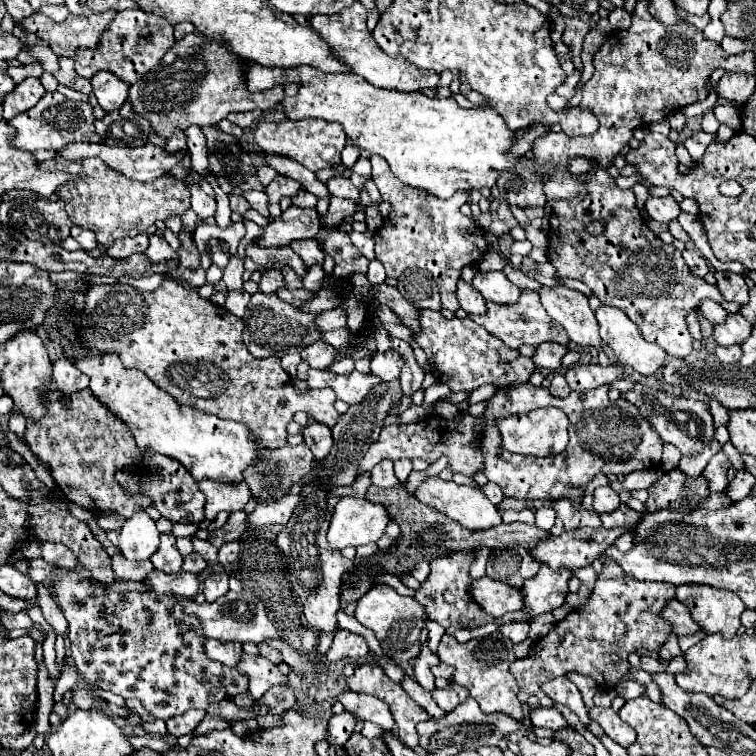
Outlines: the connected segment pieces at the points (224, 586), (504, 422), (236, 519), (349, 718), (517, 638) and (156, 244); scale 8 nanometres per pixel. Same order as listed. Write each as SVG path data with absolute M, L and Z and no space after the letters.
M212 573L206 581L204 581L204 591L206 601L214 603L218 597L228 593L228 575L226 573Z
M536 409L534 413L528 413L526 417L508 417L508 419L496 419L494 427L498 429L502 437L502 449L510 453L524 453L534 457L546 457L554 453L562 453L568 445L568 423L566 415L560 409Z
M246 511L232 513L232 515L228 517L228 521L224 523L222 529L210 533L208 543L212 543L214 547L222 547L222 545L228 543L228 541L238 541L238 537L240 537L244 531L250 529L246 521L248 521L248 513L246 513Z
M348 711L340 713L340 715L332 715L330 721L328 721L328 743L330 745L336 745L336 747L342 747L348 737L352 735L354 731L354 725L356 725L356 717Z
M516 621L516 623L508 623L508 625L500 625L498 627L498 631L506 637L506 639L510 639L512 643L520 643L520 641L524 641L526 637L528 637L528 623L526 621Z
M152 235L150 237L150 245L146 249L146 257L150 257L150 261L156 263L156 261L164 261L164 259L174 259L178 255L176 255L176 251L170 249L170 245L166 243L164 237Z

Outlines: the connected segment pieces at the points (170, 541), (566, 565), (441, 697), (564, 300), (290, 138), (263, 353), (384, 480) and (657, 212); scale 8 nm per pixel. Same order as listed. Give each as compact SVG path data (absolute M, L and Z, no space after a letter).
M172 533L160 535L160 547L150 559L158 571L164 573L178 573L182 567L182 555L176 549L176 537Z
M572 529L562 533L560 537L550 537L540 541L536 547L528 549L530 557L538 563L548 565L550 569L570 569L576 571L580 567L590 565L602 555L602 549L614 545L616 537L620 537L628 529Z
M448 683L444 689L434 689L434 691L432 691L432 697L434 697L434 701L436 701L442 709L452 711L456 705L460 705L460 703L468 697L468 693L466 693L466 689L464 689L462 685L458 685L458 683Z
M544 287L540 301L548 315L556 319L568 333L570 341L582 347L608 351L608 343L598 335L598 321L594 311L588 307L586 295L568 287Z
M300 119L300 121L260 121L254 131L254 141L266 153L278 153L290 157L310 171L318 171L330 165L340 163L340 151L346 145L346 133L340 129L338 123L328 123L324 119Z
M262 291L254 293L248 307L246 307L242 321L244 321L246 347L258 359L264 359L264 357L270 357L270 355L282 357L286 353L302 351L306 345L320 339L318 329L314 329L314 315L302 313L298 307L278 299L276 293L268 293L268 295L262 293Z
M390 459L380 461L380 463L372 469L370 479L372 479L372 483L378 485L378 487L392 487L392 485L398 485L398 483L400 483L400 481L396 479L396 475L394 475L392 461L390 461Z
M666 195L666 197L648 197L646 201L646 211L648 215L658 221L658 223L670 223L674 219L678 219L680 215L680 205L676 203L676 199L672 195Z

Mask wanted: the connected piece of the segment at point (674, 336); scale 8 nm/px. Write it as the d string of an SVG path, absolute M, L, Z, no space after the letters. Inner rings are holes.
M596 171L594 181L590 181L590 197L574 197L574 201L554 201L548 229L548 259L556 269L558 277L570 277L582 281L590 291L600 299L602 305L612 305L622 309L630 321L634 321L640 329L640 335L658 343L672 357L688 357L692 353L692 335L686 325L686 313L694 311L708 297L716 303L724 301L716 285L708 285L704 279L694 277L688 265L684 263L678 249L666 245L654 235L636 207L636 197L632 189L616 187L614 179L606 171ZM592 221L604 221L606 227L602 235L590 235L586 225Z

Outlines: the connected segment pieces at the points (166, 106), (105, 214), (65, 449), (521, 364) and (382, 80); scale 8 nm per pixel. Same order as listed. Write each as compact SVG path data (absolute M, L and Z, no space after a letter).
M194 31L184 39L176 41L160 65L152 67L142 81L130 85L130 103L134 113L148 119L156 135L170 137L170 133L190 125L216 125L232 111L252 111L252 109L274 109L284 97L298 93L298 85L278 85L264 93L250 93L244 81L246 59L236 55L226 39L204 35Z
M82 159L82 161L48 161L44 163L46 169L56 167L58 169L78 175L86 173L84 181L68 181L64 187L58 189L60 197L64 199L64 209L70 217L70 221L78 227L90 229L96 233L98 245L102 245L102 253L108 251L108 247L116 239L134 237L138 233L146 233L150 225L154 225L158 219L164 221L172 215L182 215L186 209L190 209L190 191L184 181L174 177L160 177L154 181L132 181L124 177L122 173L114 171L112 167L106 167L100 159Z
M88 389L72 393L68 409L62 401L50 401L48 413L38 425L34 421L26 423L24 437L32 453L52 467L54 481L72 503L94 513L114 511L126 519L134 511L150 507L148 497L126 497L116 485L114 473L136 459L138 447L126 423L114 417Z
M424 309L422 311L422 333L416 333L414 339L428 355L430 367L438 381L446 383L454 393L472 391L484 383L494 385L518 385L526 383L534 373L536 365L522 357L516 349L506 347L498 337L490 335L482 325L472 319L452 319L444 321L442 313Z
M356 1L352 7L342 9L342 13L334 15L314 15L310 21L312 29L322 35L322 39L342 57L348 65L352 65L354 73L362 75L368 83L376 87L390 87L396 91L420 91L420 89L436 89L440 75L430 73L426 69L418 69L414 63L402 59L402 57L388 57L378 43L374 41L372 33L366 29L366 9L360 1Z

